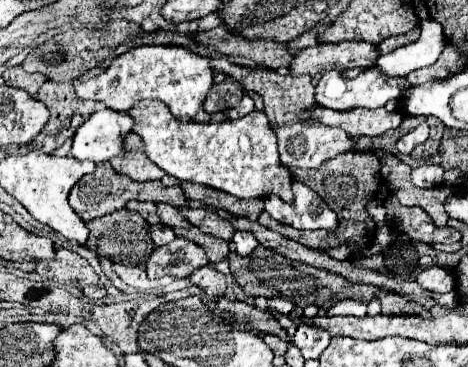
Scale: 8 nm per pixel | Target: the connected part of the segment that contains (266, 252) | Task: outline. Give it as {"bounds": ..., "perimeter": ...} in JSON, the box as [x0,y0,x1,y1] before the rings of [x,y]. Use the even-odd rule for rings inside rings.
{"bounds":[228,247,430,317],"perimeter":[[[256,247],[256,251],[248,257],[240,257],[238,253],[230,253],[228,255],[228,263],[230,263],[230,271],[232,277],[236,279],[236,283],[242,287],[242,291],[248,297],[272,297],[272,295],[280,295],[284,299],[292,299],[300,309],[308,307],[308,305],[318,305],[318,307],[332,307],[336,301],[342,299],[356,299],[356,301],[364,301],[370,303],[374,297],[380,299],[382,303],[382,315],[420,315],[420,317],[430,317],[430,311],[420,305],[420,303],[412,303],[396,293],[386,293],[378,287],[372,285],[354,285],[348,279],[330,273],[326,269],[316,269],[310,265],[304,265],[300,261],[292,261],[286,259],[284,255],[278,255],[266,247]]]}

